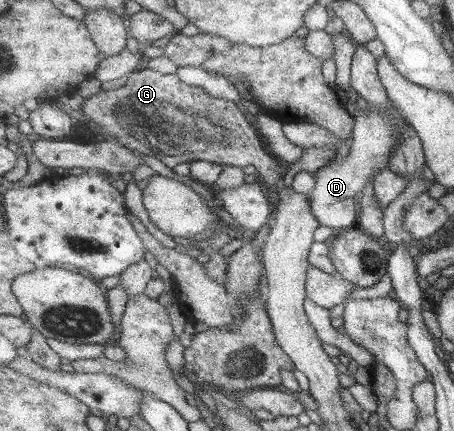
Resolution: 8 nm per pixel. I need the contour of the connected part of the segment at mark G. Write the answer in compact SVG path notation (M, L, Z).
M148 67L132 72L123 87L108 91L101 90L86 99L81 112L86 118L102 127L102 129L97 127L101 133L107 132L123 146L143 155L155 157L171 170L179 164L191 164L197 160L221 164L224 167L253 166L274 193L271 193L270 204L275 209L280 203L281 194L279 193L283 185L286 167L267 150L266 143L258 134L255 124L250 123L250 115L239 109L237 103L229 99L213 97L205 89L183 82L177 73L163 74Z

